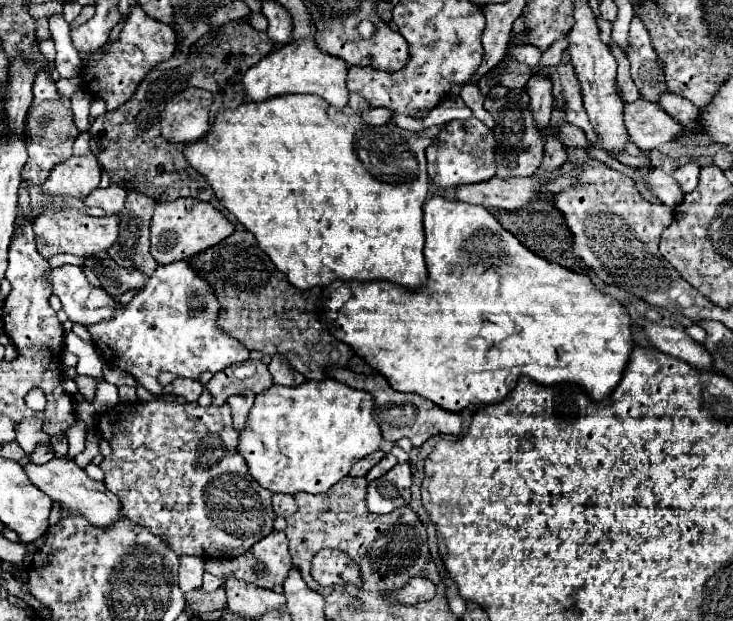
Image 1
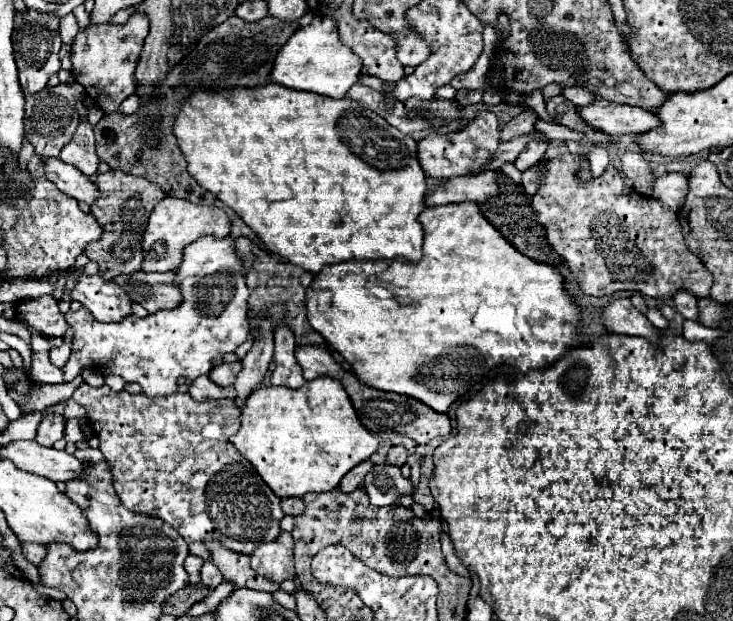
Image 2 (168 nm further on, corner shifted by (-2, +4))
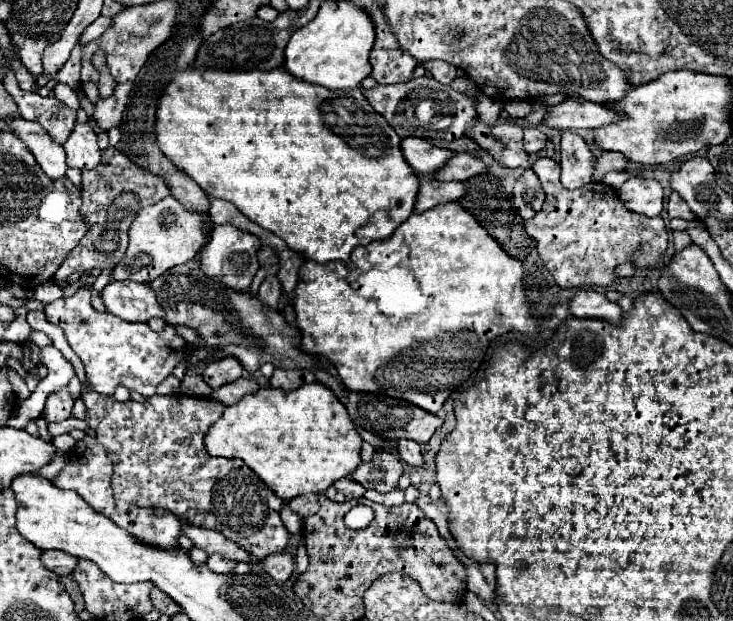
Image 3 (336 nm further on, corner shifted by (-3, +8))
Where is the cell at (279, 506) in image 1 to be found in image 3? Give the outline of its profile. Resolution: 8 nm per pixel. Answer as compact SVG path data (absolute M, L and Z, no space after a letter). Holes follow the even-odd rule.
M307 493L307 495L293 497L291 501L287 501L287 505L289 505L295 513L299 513L301 517L307 517L307 515L319 511L319 501L317 501L317 495L315 495L315 493Z

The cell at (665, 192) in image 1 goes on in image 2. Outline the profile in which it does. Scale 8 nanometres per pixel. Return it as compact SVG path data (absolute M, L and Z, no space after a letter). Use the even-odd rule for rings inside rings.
M624 153L620 157L620 171L634 181L636 191L640 191L640 189L646 189L646 193L650 191L654 175L640 153Z

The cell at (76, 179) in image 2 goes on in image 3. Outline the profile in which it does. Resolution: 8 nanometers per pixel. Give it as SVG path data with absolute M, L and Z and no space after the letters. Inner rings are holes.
M17 119L11 125L11 131L23 139L23 143L29 147L29 151L35 155L37 163L51 179L65 179L67 163L65 163L65 149L63 145L53 145L51 137L39 129L37 123Z

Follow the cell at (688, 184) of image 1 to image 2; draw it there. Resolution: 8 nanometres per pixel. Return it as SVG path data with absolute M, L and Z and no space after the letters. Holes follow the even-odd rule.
M666 173L658 179L654 179L654 185L652 185L648 197L654 197L654 199L670 205L670 209L676 213L680 209L680 205L684 203L686 193L688 193L686 177L680 173Z

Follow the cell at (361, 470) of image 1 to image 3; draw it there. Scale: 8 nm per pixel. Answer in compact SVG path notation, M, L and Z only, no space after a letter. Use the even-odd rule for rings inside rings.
M343 477L339 481L335 481L335 485L331 485L331 489L327 489L325 493L329 499L333 501L349 501L353 497L363 497L365 495L365 487L361 483L355 483L349 477Z

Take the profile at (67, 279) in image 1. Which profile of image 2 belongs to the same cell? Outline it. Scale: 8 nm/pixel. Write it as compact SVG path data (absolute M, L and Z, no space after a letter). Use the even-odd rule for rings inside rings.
M82 275L70 295L102 323L118 323L132 315L132 299L126 297L126 291L114 281L104 281L100 275Z

